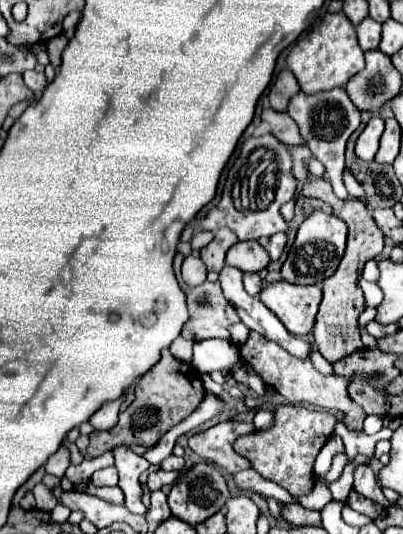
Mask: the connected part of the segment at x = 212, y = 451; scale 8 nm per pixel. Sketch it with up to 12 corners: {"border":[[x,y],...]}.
{"border":[[222,421],[190,437],[190,449],[226,473],[250,469],[232,443],[254,423]]}

